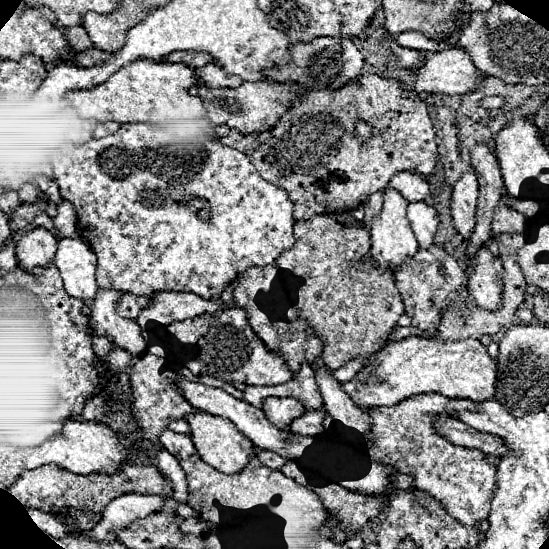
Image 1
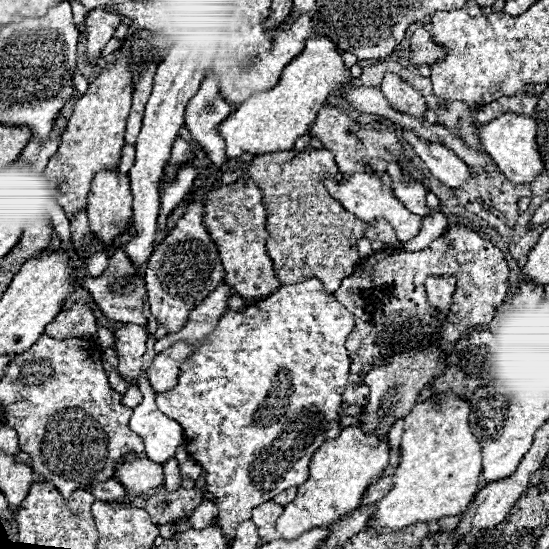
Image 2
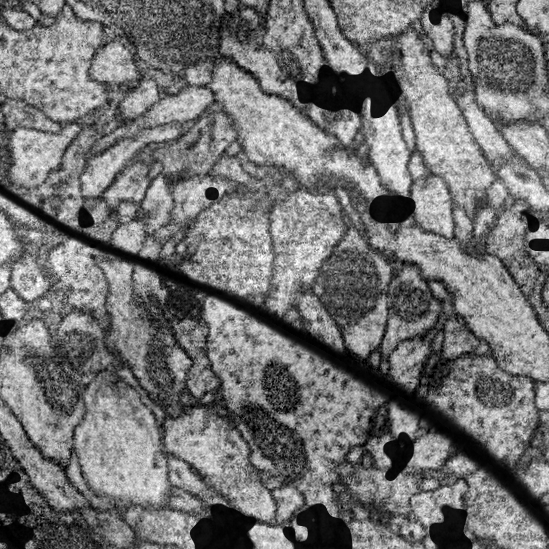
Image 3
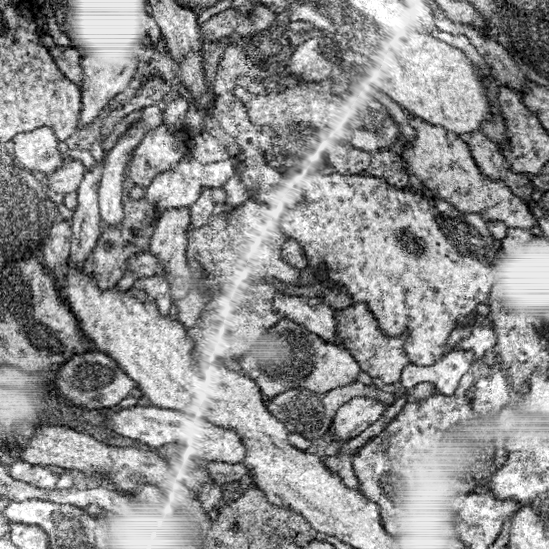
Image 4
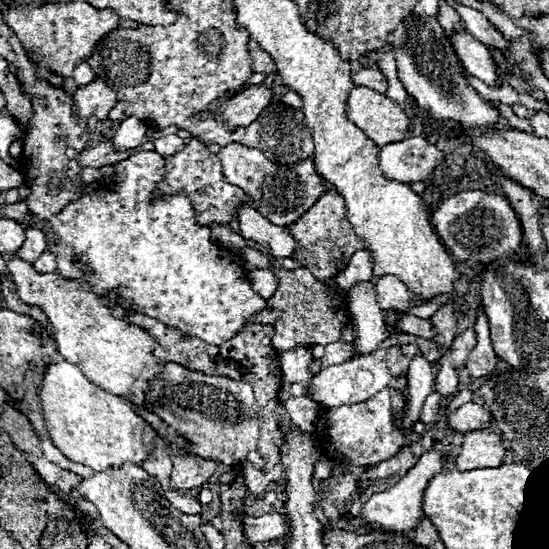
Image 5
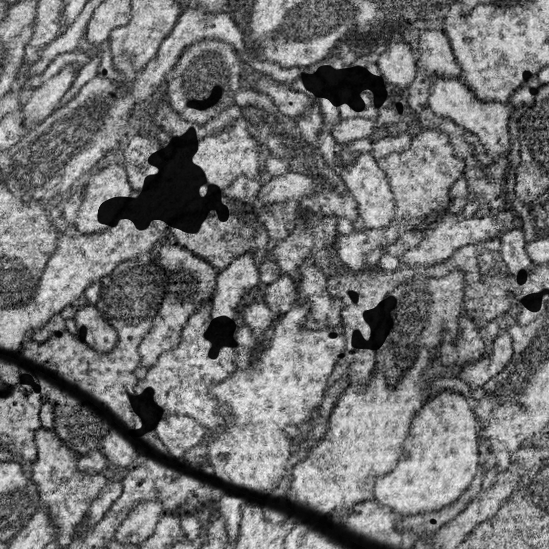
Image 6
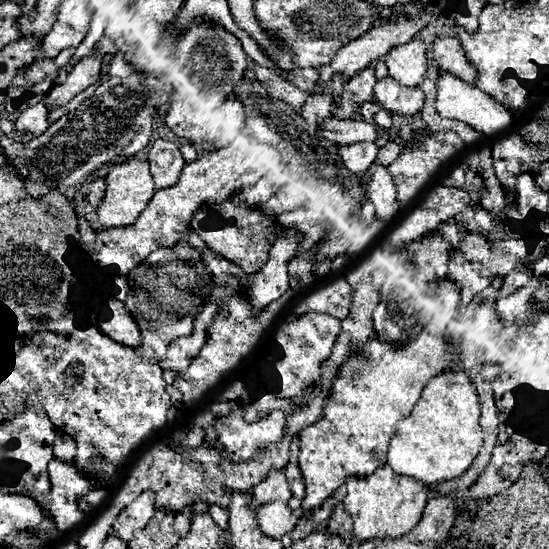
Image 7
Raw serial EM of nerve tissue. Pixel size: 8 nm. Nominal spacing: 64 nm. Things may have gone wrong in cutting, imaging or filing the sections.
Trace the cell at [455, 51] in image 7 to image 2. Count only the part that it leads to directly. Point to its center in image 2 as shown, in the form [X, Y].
[424, 52]

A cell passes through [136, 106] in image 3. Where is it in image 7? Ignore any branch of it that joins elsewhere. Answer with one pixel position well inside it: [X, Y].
[408, 64]

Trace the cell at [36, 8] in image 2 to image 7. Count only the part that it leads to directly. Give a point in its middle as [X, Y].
[72, 25]

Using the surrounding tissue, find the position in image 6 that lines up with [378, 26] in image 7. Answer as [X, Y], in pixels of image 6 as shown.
[370, 21]

